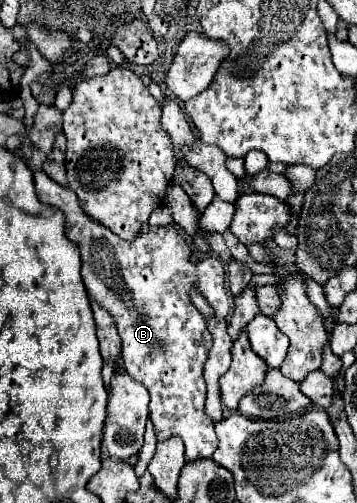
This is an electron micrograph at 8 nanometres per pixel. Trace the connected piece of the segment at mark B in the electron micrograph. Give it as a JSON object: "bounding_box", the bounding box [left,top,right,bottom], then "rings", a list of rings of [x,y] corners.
{"bounding_box":[35,171,229,461],"rings":[[[35,171],[35,189],[43,203],[49,203],[61,209],[67,217],[67,237],[79,245],[81,251],[81,275],[85,289],[93,301],[99,301],[103,309],[115,317],[117,331],[123,343],[123,363],[125,371],[139,381],[151,395],[151,421],[155,425],[157,441],[165,441],[173,435],[181,437],[185,443],[185,457],[187,461],[211,457],[217,449],[217,435],[215,425],[205,415],[205,379],[203,379],[203,365],[207,361],[207,353],[213,345],[213,337],[207,329],[205,317],[195,309],[191,301],[191,291],[197,289],[207,303],[213,307],[217,319],[225,319],[229,313],[229,301],[225,293],[225,265],[217,257],[207,257],[201,263],[191,263],[191,249],[185,241],[185,235],[177,229],[175,223],[151,227],[149,233],[139,233],[133,241],[123,241],[119,235],[111,233],[105,225],[99,225],[93,217],[83,213],[75,193],[59,183],[51,181],[43,171]]]}

